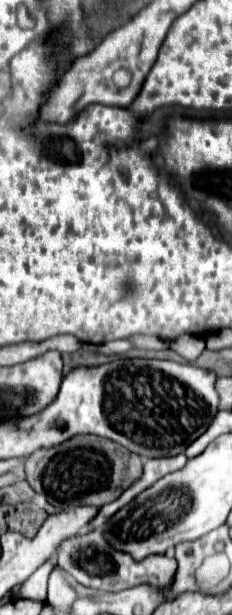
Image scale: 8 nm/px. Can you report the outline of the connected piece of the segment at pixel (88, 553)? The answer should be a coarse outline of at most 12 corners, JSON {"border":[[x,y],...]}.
{"border":[[102,531],[64,541],[58,565],[98,591],[168,593],[174,557],[134,561]]}

